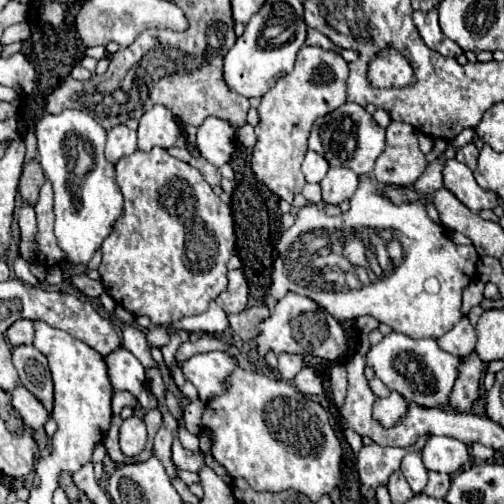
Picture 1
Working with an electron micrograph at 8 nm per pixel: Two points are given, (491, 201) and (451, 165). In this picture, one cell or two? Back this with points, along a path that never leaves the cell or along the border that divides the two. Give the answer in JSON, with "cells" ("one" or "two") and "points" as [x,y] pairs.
{"cells":"one","points":[[483,195]]}

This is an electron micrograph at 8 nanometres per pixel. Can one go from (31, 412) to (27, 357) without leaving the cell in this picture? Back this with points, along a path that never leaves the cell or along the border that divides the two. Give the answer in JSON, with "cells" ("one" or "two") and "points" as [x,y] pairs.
{"cells":"two","points":[[21,385],[24,385],[24,388],[27,388],[28,392],[31,392],[44,405],[45,411],[51,413]]}

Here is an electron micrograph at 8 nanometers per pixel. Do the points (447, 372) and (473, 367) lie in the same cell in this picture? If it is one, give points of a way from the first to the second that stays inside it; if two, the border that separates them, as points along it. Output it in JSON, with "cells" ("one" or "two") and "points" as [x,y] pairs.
{"cells":"two","points":[[447,410],[451,404],[451,393],[454,384],[456,383],[456,380],[459,376],[461,361]]}

